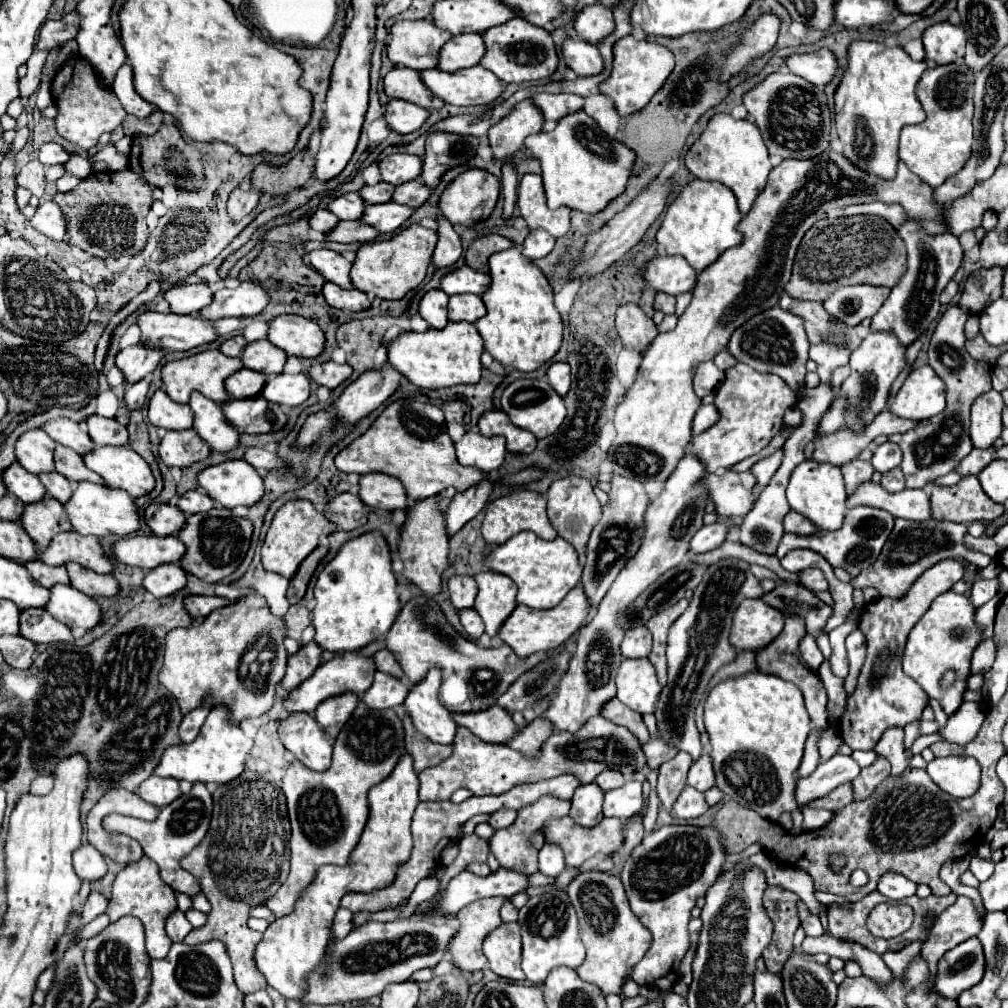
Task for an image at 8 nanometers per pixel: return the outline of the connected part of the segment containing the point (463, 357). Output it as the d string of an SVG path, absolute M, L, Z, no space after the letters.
M447 322L445 328L429 328L425 332L401 332L383 342L387 358L411 384L419 388L449 388L457 384L473 384L481 378L483 340L471 322Z

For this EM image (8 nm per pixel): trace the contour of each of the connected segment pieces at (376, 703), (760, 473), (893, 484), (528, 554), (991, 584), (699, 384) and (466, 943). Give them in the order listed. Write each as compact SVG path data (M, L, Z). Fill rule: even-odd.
M375 672L375 680L371 684L371 688L363 694L363 702L369 708L397 708L399 704L403 704L405 696L409 692L407 682L393 678L391 674L385 672Z
M779 448L777 452L773 452L771 456L765 456L763 460L759 460L757 464L753 464L751 466L751 474L753 476L757 476L757 484L755 484L755 488L753 488L753 494L759 494L767 484L769 484L769 480L771 480L771 476L775 474L775 470L781 466L781 460L783 460L783 448Z
M893 468L889 472L885 472L881 476L881 486L887 490L887 492L901 492L905 488L905 480L903 480L903 472L901 468Z
M529 530L513 536L505 544L497 546L487 556L487 566L495 572L509 576L517 584L517 588L519 588L517 602L519 604L525 604L525 606L537 608L537 610L557 606L565 598L565 594L579 584L581 572L583 572L583 568L579 566L579 560L577 560L577 550L569 542L561 540L561 536L547 542Z
M977 580L975 584L973 584L973 588L971 588L971 604L975 606L975 608L979 608L979 606L983 606L985 602L989 602L993 596L997 594L997 580Z
M711 360L697 364L695 374L693 374L693 390L695 390L695 394L699 398L711 394L717 388L717 384L723 380L723 376L725 374Z
M505 896L477 900L457 912L459 930L451 940L451 962L459 970L483 970L485 956L481 952L483 938L501 924L499 908L507 902Z

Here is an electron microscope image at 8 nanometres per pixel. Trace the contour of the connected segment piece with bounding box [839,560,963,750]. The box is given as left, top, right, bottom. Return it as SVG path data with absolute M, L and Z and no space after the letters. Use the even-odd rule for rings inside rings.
M943 560L933 568L925 570L909 588L901 600L893 598L877 598L869 602L859 618L859 630L867 638L867 660L861 668L857 688L851 696L847 696L847 708L839 718L839 732L843 742L853 750L875 750L877 740L881 740L883 732L891 726L905 726L913 720L921 718L921 712L929 700L929 696L917 686L915 680L903 674L901 656L905 648L907 634L919 622L919 618L927 612L933 598L947 592L957 580L963 578L963 566L955 560Z

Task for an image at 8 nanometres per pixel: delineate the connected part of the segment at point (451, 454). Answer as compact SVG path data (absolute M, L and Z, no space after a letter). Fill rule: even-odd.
M411 398L387 404L387 408L375 418L375 422L365 430L365 434L361 434L335 456L335 464L341 472L383 472L395 476L403 482L409 500L435 496L447 486L465 490L471 484L477 484L481 478L489 478L489 474L477 468L461 466L457 462L455 446L447 434L443 412L437 406L423 404Z

